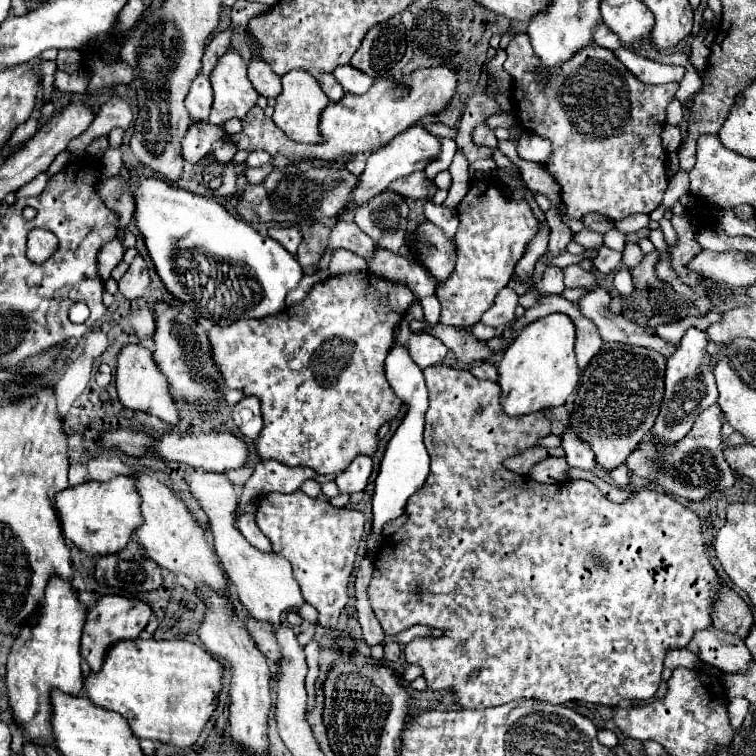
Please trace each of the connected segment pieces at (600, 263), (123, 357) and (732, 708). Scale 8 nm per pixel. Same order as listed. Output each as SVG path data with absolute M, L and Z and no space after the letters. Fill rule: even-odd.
M603 244L603 246L599 248L599 254L595 256L593 264L595 264L595 268L597 268L599 272L609 274L609 272L617 270L617 266L621 264L621 252L611 250L611 248L607 248L607 246Z
M127 344L121 348L121 352L117 356L117 394L125 408L159 416L161 420L165 420L169 424L179 422L179 408L171 400L167 380L157 370L157 366L151 358L151 352L145 350L145 346L141 346L141 344Z
M732 697L727 700L727 710L729 710L729 718L731 718L731 726L735 730L741 728L747 712L749 712L749 700L741 697Z

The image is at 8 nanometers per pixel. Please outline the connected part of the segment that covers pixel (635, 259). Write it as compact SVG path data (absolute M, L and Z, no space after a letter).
M627 242L627 244L625 244L625 250L623 250L623 264L625 264L627 268L635 268L635 266L639 266L641 260L643 260L643 252L641 252L639 244Z

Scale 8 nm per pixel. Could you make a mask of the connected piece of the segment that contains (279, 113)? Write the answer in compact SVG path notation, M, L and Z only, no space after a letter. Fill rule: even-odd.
M291 70L281 80L283 80L283 92L277 96L277 104L275 104L275 112L273 112L273 122L291 140L303 142L303 144L315 144L317 140L321 140L319 128L317 128L319 114L329 104L329 98L325 96L321 86L317 84L317 78L311 72Z

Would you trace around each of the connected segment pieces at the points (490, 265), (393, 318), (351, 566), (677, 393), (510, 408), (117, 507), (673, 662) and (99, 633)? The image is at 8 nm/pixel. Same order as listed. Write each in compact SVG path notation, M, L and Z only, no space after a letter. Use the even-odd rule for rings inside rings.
M477 180L471 182L467 196L459 202L457 206L457 216L459 216L459 230L455 236L457 244L457 264L453 274L437 284L437 296L441 302L441 324L451 324L457 328L465 328L471 324L477 324L481 320L481 314L491 308L497 292L507 286L507 282L513 276L513 268L517 260L525 254L527 242L535 236L539 222L527 204L527 200L511 200L501 186L489 184L487 180Z
M359 272L359 274L343 274L343 276L335 276L335 278L327 278L319 284L315 284L311 288L311 292L307 294L307 298L301 304L289 306L285 308L281 314L275 316L267 316L267 318L253 318L253 320L237 320L229 326L213 326L209 330L209 342L211 342L211 350L213 350L213 358L217 362L217 366L221 368L221 374L225 378L225 386L227 388L241 388L245 392L245 396L257 396L261 400L261 410L263 410L263 420L265 426L255 442L255 450L259 452L259 456L263 460L279 460L287 466L309 466L313 470L317 470L319 474L339 474L343 472L351 460L357 454L367 454L373 456L377 450L377 430L393 420L399 412L399 408L403 406L401 400L393 394L391 386L385 380L385 370L383 370L383 360L387 356L387 352L393 348L393 326L397 326L403 320L403 314L407 310L407 306L415 300L415 296L403 286L403 284L395 284L391 280L379 278L371 272Z
M301 490L295 496L267 492L257 498L257 526L271 540L273 552L291 562L305 602L319 610L319 624L335 628L341 610L349 602L347 590L357 564L365 516L359 510L335 508L329 500L311 498Z
M689 328L685 336L681 338L677 350L673 356L667 358L667 374L665 374L665 398L661 402L661 412L657 416L657 422L651 430L653 436L665 438L665 440L681 440L693 426L695 418L717 402L717 386L715 376L711 368L711 354L705 352L709 344L709 336L705 330Z
M561 312L543 316L543 318L527 324L521 330L521 334L515 338L515 342L507 348L503 360L499 362L499 384L503 390L503 394L501 394L503 410L509 416L521 416L521 414L531 414L537 410L545 410L545 408L563 404L579 382L573 346L575 346L575 324Z
M117 476L109 482L83 482L69 486L55 496L63 536L89 556L113 554L127 546L133 530L143 522L139 504L141 500L137 496L135 482L129 476Z
M687 648L683 650L669 650L665 654L665 668L669 670L675 670L677 666L687 666L687 668L697 668L699 666L699 658L689 652Z
M105 594L97 600L97 604L89 610L87 622L83 628L83 640L81 640L81 656L87 660L89 668L95 672L101 668L103 656L107 648L117 642L117 640L127 640L127 638L137 638L139 632L147 626L153 610L147 602L137 600L137 598L125 598L119 594Z

